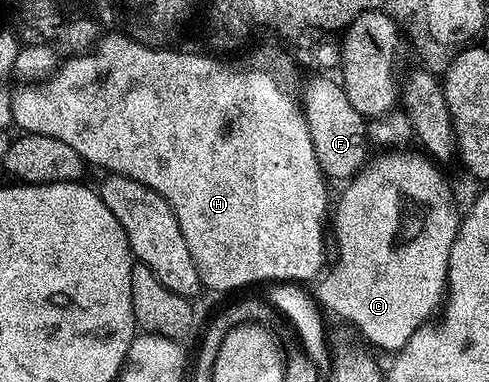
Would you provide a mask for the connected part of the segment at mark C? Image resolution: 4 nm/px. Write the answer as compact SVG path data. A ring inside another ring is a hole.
M387 152L384 158L370 159L369 165L365 166L354 178L346 183L343 195L339 198L339 203L333 206L333 222L335 218L335 230L333 236L339 245L339 259L322 275L319 284L322 289L317 298L320 303L329 302L333 309L339 310L339 314L344 323L350 324L363 335L364 339L372 347L380 346L383 350L397 352L413 336L413 332L422 329L436 317L437 311L444 305L447 293L447 273L449 272L449 248L453 248L453 240L459 231L461 221L461 210L455 207L455 202L451 199L451 186L447 183L447 178L442 174L440 167L428 157L417 158L407 155L407 152Z

